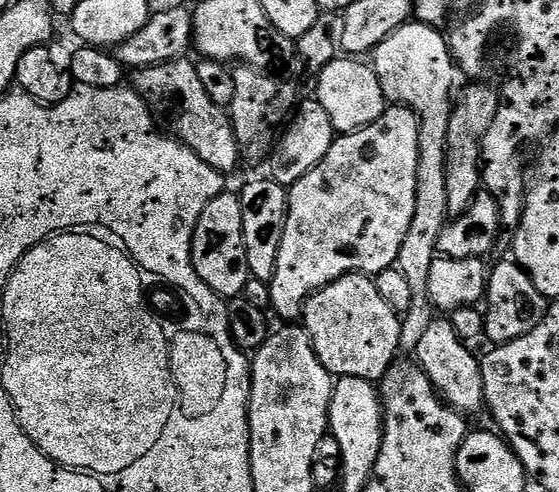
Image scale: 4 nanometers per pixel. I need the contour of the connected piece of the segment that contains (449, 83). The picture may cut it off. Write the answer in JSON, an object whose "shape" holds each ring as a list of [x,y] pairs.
{"shape":[[[411,21],[384,37],[384,41],[374,47],[372,66],[376,77],[380,77],[380,89],[384,89],[387,104],[407,107],[414,112],[419,122],[416,213],[412,213],[412,225],[408,225],[408,234],[404,236],[404,245],[400,245],[396,264],[412,289],[412,305],[401,316],[400,348],[403,352],[414,353],[417,352],[420,340],[424,338],[424,332],[434,315],[428,293],[428,273],[432,271],[438,255],[440,233],[448,222],[446,146],[452,96],[455,94],[456,64],[450,56],[446,35],[439,28]]]}

